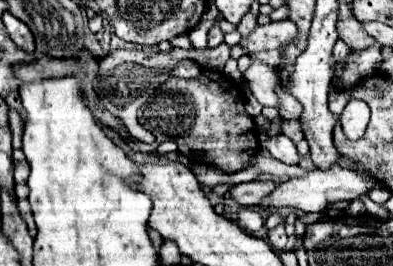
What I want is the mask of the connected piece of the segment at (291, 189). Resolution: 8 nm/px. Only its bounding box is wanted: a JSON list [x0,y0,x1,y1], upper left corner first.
[260,166,372,212]

